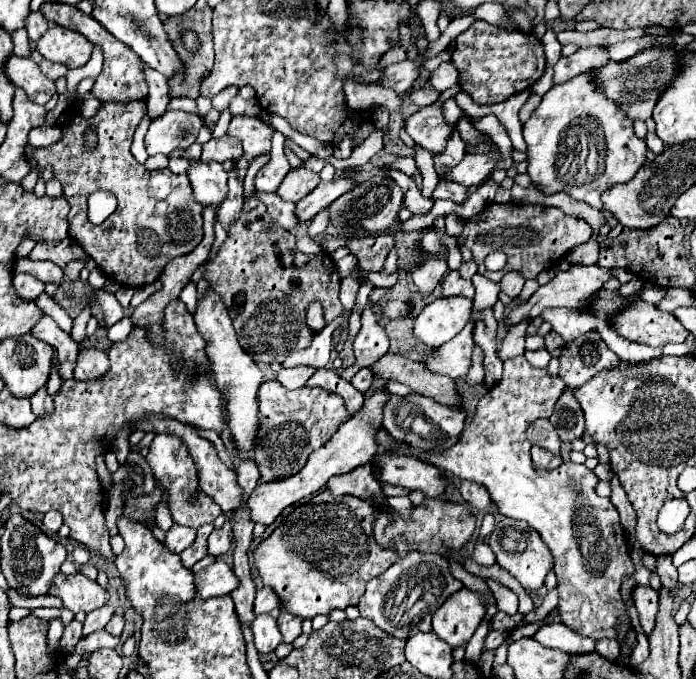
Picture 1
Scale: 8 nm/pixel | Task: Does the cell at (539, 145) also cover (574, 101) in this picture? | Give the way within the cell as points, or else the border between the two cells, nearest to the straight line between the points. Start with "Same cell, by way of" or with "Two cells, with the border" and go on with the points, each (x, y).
Same cell, by way of (553, 129)

